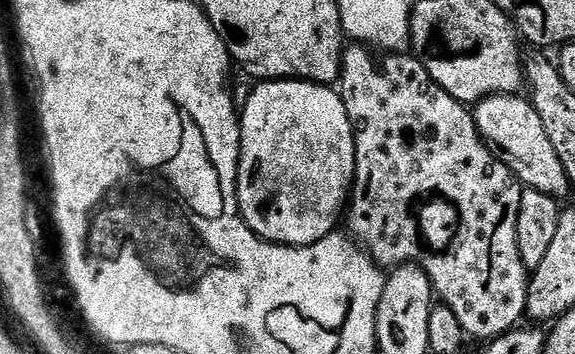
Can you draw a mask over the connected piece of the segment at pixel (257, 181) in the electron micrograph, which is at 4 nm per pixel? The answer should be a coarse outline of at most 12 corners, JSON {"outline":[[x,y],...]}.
{"outline":[[262,80],[241,107],[238,212],[279,246],[352,194],[341,93]]}

